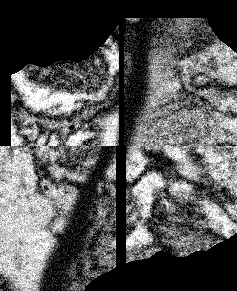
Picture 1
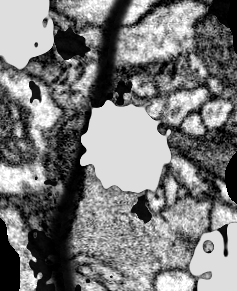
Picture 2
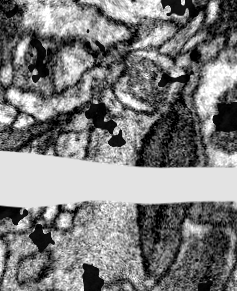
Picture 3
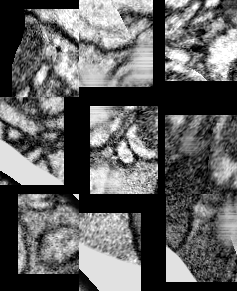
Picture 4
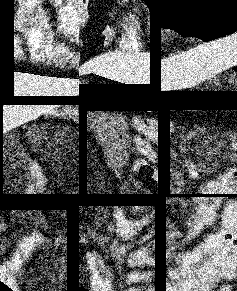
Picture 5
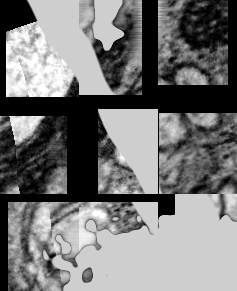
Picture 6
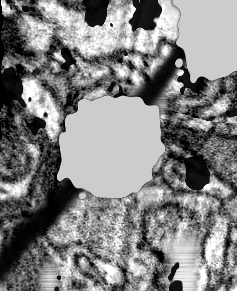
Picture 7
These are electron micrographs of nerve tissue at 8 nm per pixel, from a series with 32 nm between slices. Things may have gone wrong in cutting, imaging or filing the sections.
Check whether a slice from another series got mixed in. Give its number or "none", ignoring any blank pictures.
6

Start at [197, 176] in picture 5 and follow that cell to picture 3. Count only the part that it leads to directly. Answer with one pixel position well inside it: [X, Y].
[70, 66]

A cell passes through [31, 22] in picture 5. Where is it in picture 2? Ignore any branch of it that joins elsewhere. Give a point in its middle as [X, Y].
[113, 223]

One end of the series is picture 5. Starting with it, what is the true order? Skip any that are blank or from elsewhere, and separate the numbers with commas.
5, 1, 7, 4, 3, 2

